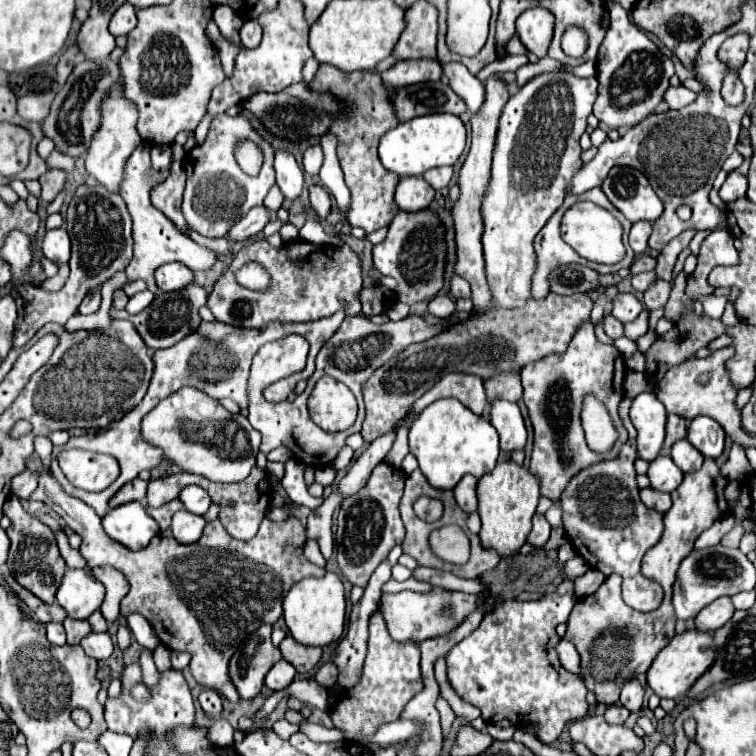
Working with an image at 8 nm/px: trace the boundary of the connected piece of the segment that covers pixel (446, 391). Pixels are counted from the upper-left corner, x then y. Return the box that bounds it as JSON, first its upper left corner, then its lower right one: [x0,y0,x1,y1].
[414,373,488,415]

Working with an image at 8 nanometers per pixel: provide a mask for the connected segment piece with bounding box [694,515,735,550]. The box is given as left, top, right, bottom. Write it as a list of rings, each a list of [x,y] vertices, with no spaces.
[[[726,515],[719,519],[695,541],[694,550],[715,546],[720,543],[722,537],[734,527],[735,519],[732,515]]]

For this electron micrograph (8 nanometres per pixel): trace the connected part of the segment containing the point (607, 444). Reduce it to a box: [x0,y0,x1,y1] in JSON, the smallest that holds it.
[582,395,618,453]

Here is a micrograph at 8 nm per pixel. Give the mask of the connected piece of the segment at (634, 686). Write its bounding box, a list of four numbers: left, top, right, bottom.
[620,677,644,711]

